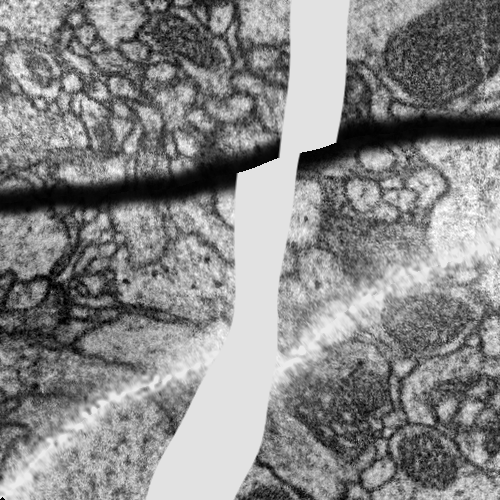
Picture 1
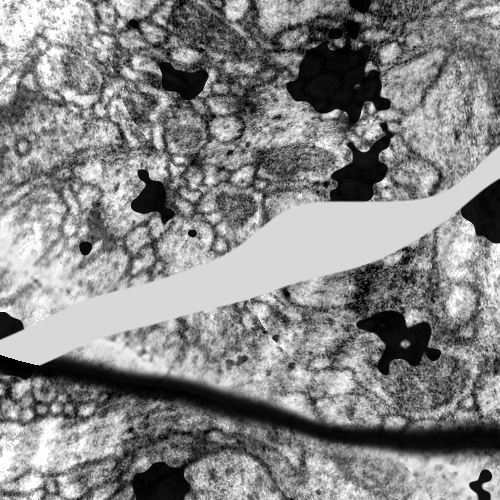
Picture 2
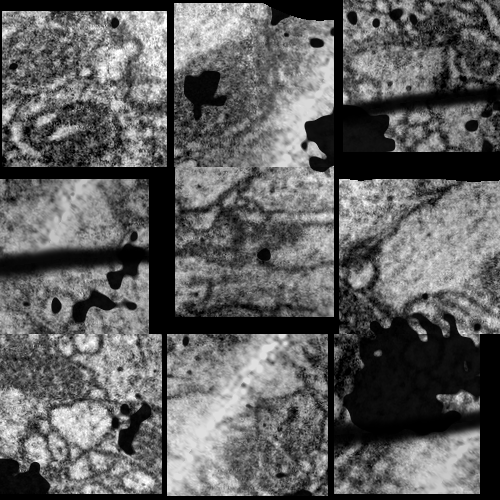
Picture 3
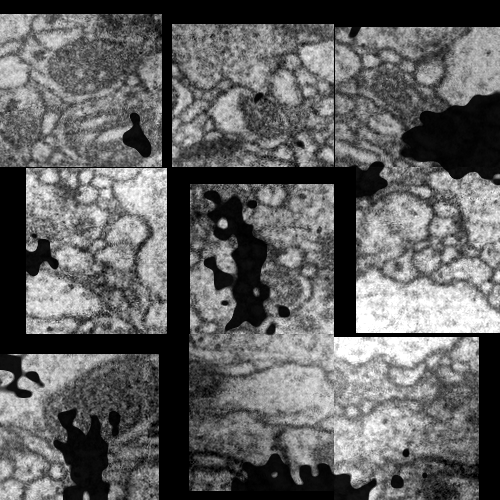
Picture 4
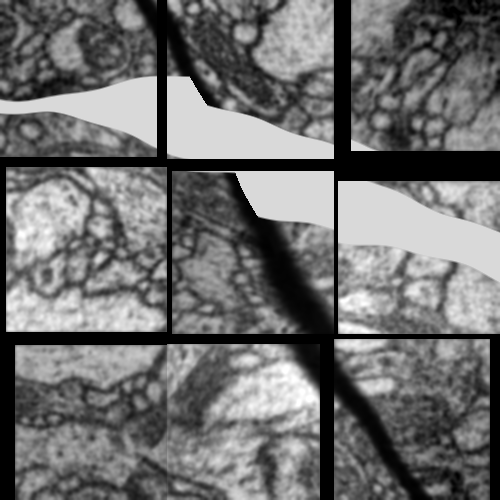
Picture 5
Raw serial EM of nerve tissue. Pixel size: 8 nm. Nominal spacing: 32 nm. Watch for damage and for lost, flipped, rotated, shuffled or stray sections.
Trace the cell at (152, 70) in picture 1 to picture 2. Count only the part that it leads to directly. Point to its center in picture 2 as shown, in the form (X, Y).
(188, 56)

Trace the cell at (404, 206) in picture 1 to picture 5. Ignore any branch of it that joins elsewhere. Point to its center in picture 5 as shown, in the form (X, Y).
(425, 293)

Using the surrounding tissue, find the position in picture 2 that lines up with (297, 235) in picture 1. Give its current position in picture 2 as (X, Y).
(311, 300)

